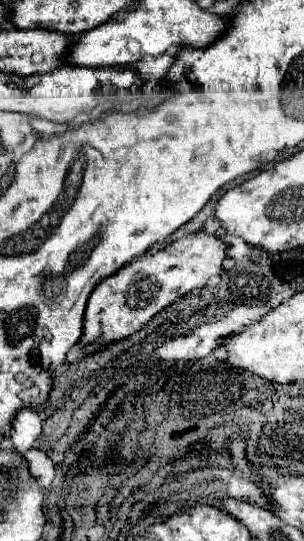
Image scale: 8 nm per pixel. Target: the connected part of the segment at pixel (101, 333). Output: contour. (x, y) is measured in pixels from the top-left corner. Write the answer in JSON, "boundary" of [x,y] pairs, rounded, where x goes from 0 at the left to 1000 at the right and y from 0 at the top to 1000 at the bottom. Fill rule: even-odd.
{"boundary":[[[622,433],[543,458],[530,458],[516,470],[490,473],[490,477],[451,477],[424,488],[411,488],[398,499],[385,499],[378,506],[352,510],[345,518],[332,518],[306,543],[286,555],[286,569],[280,569],[280,591],[273,591],[273,621],[266,621],[266,640],[313,640],[313,643],[345,643],[359,636],[378,636],[391,628],[411,628],[418,621],[457,614],[516,577],[530,577],[536,569],[549,569],[556,562],[569,562],[582,551],[609,547],[615,540],[641,536],[641,532],[668,532],[688,518],[720,514],[720,506],[734,503],[727,484],[740,481],[740,458],[747,451],[707,436],[688,433]]]}

